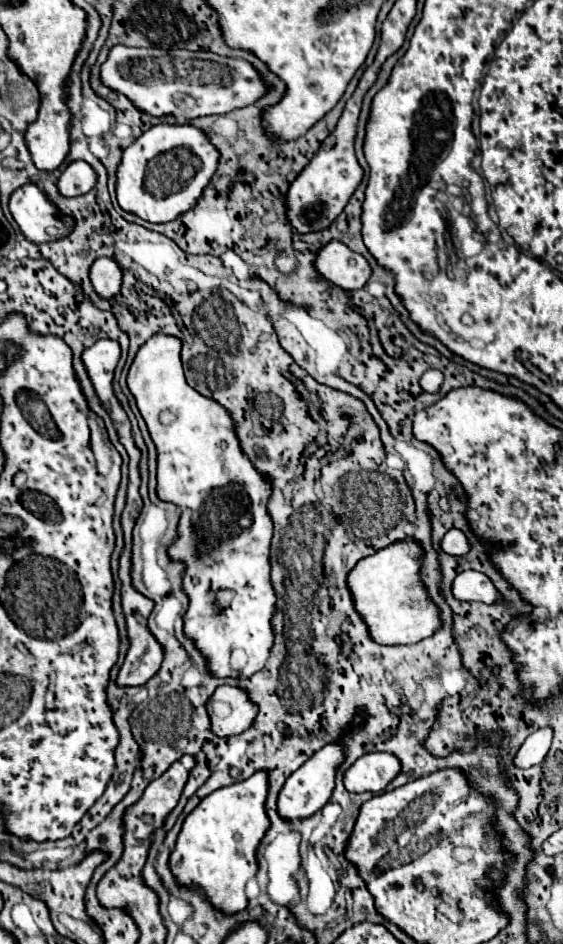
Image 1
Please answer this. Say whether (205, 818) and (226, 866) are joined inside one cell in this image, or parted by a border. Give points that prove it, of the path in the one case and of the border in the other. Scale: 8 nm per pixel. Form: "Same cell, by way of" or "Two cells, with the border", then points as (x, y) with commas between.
Same cell, by way of (214, 841)

